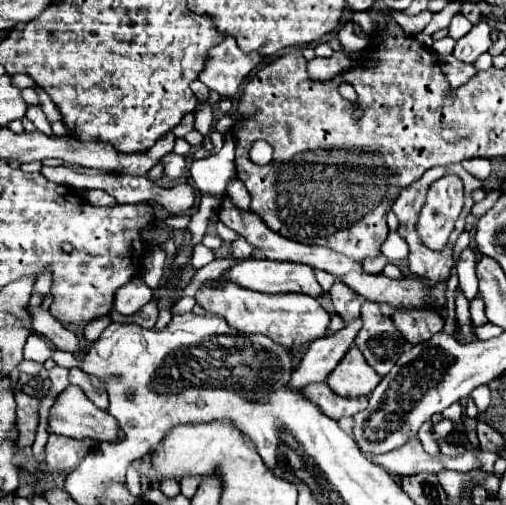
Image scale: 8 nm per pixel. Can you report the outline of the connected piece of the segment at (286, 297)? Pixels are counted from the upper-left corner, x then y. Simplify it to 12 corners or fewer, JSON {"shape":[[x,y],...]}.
{"shape":[[227,283],[195,299],[229,327],[287,349],[325,337],[329,313],[303,293]]}

